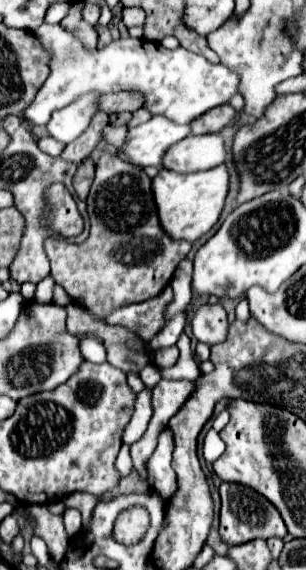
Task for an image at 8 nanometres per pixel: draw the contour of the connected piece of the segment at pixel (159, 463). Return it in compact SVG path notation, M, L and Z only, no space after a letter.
M165 428L159 434L159 444L157 444L155 452L147 460L147 482L153 490L157 490L161 494L163 500L171 498L171 494L175 494L175 490L177 490L175 470L171 468L173 448L175 448L173 434L169 428Z

